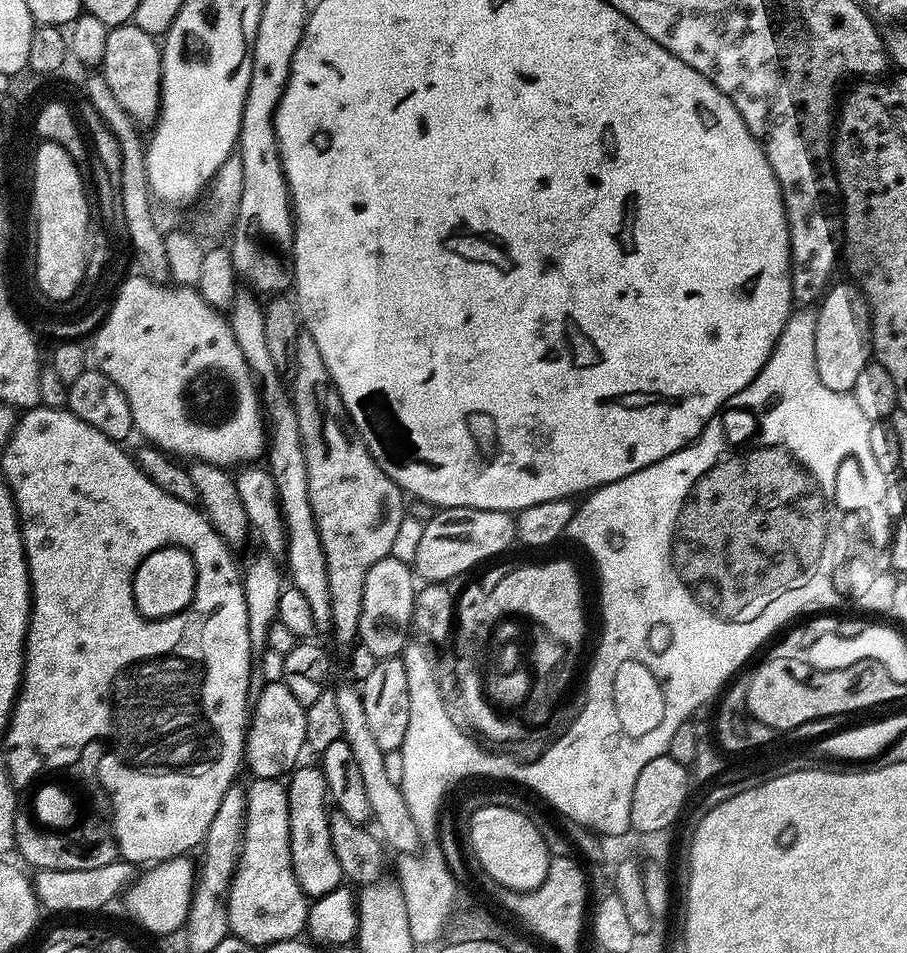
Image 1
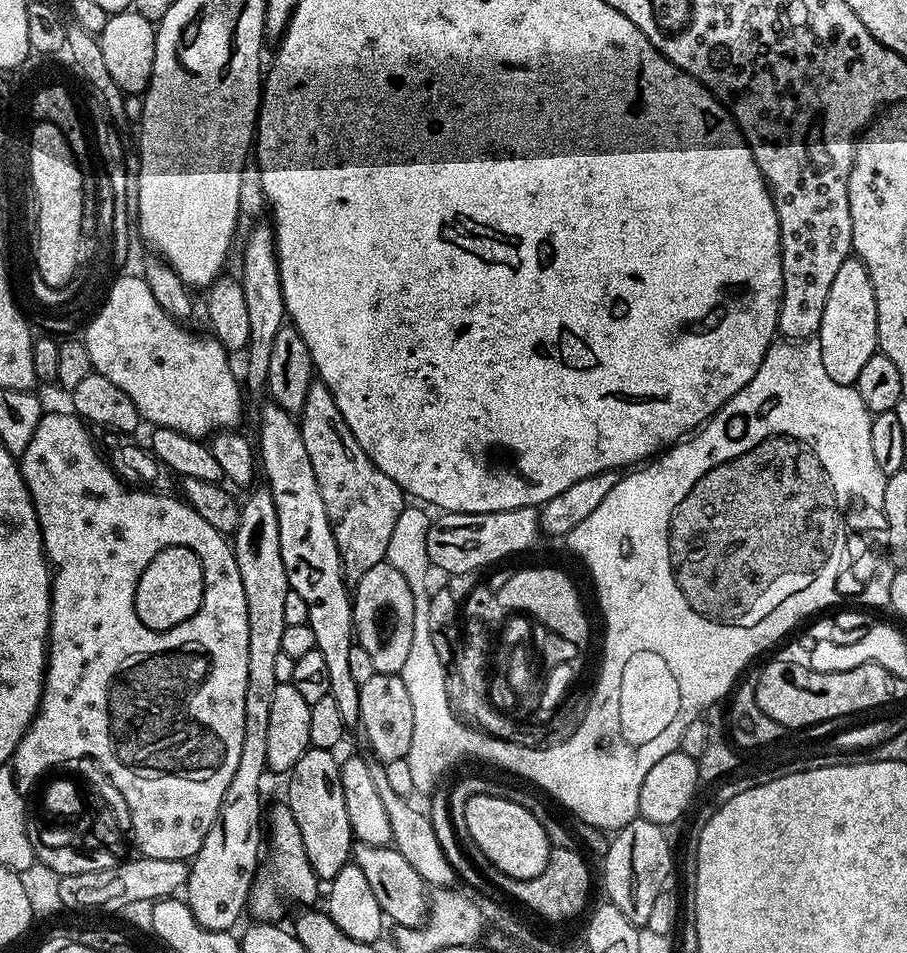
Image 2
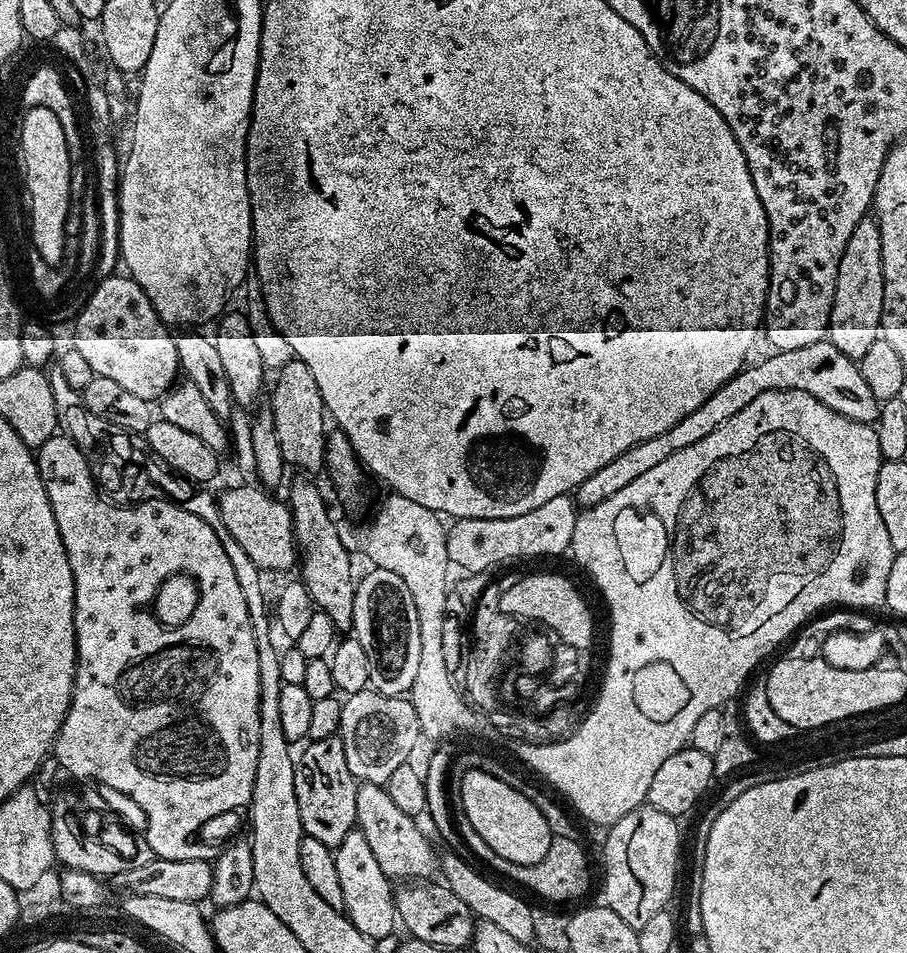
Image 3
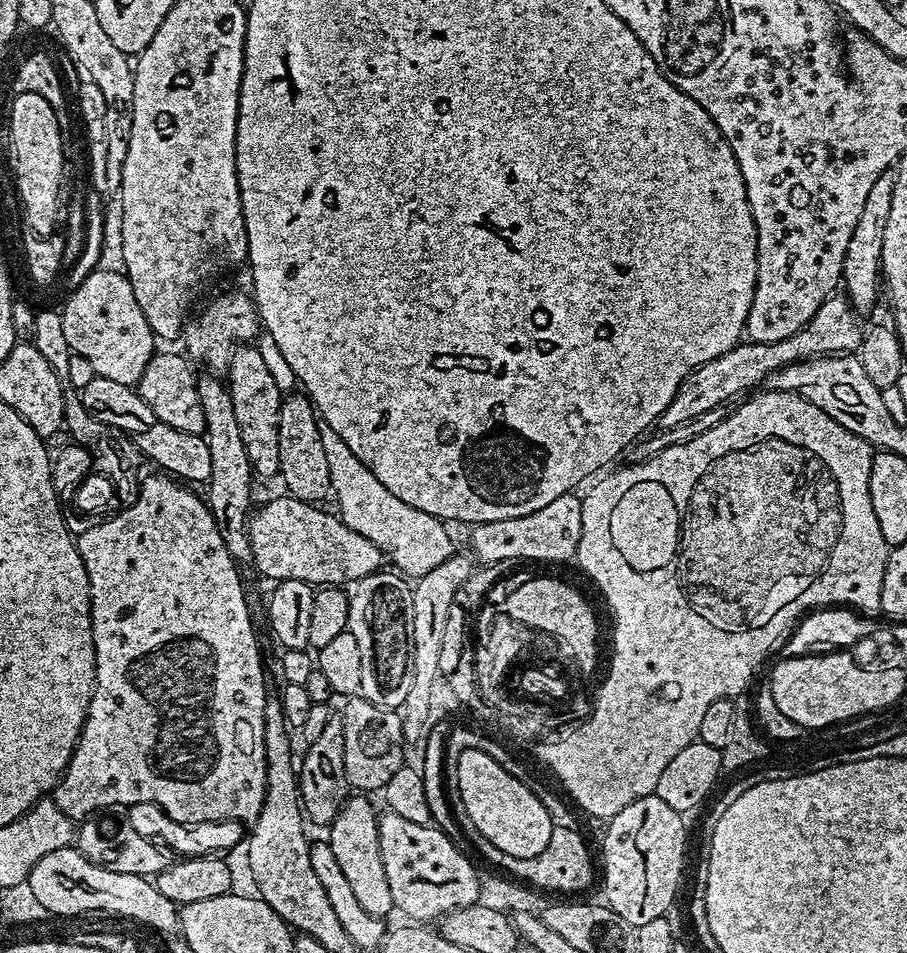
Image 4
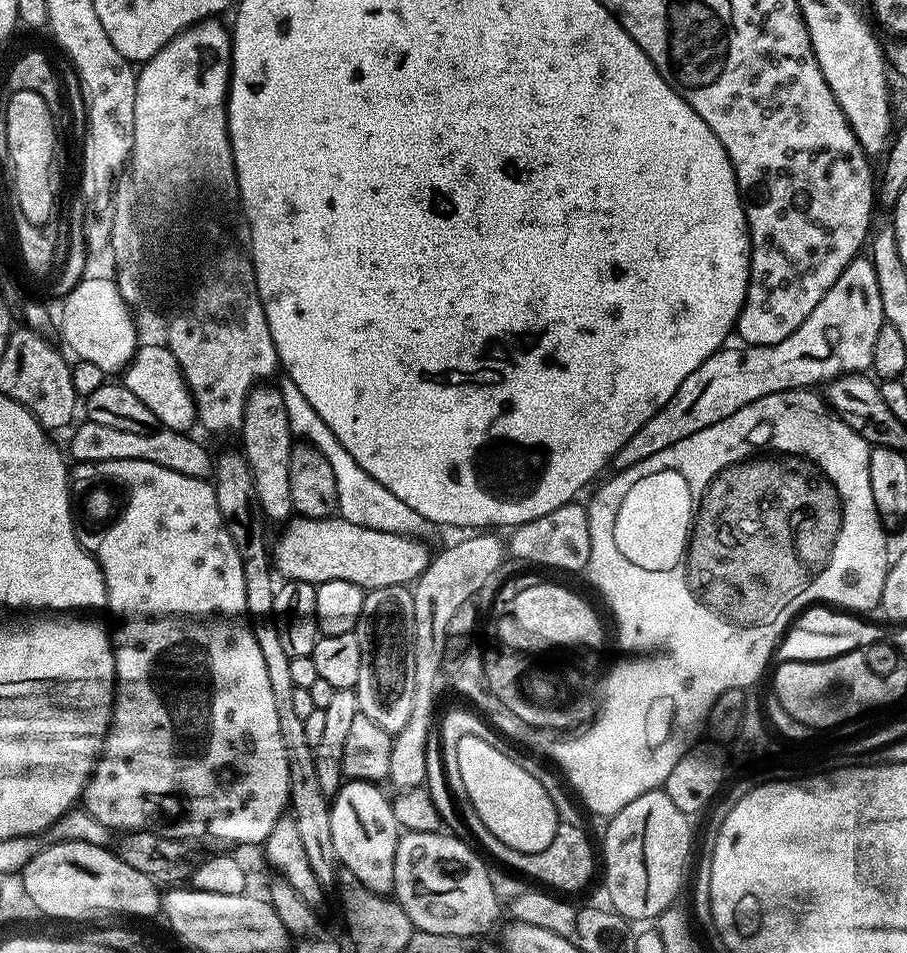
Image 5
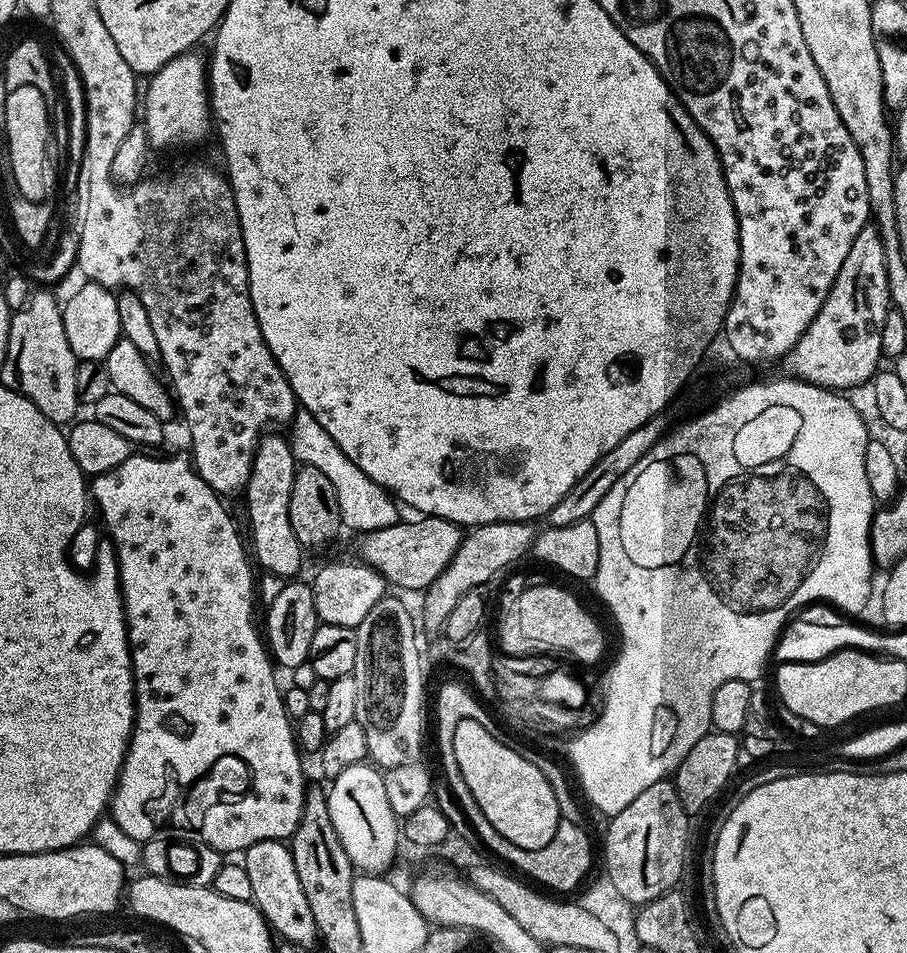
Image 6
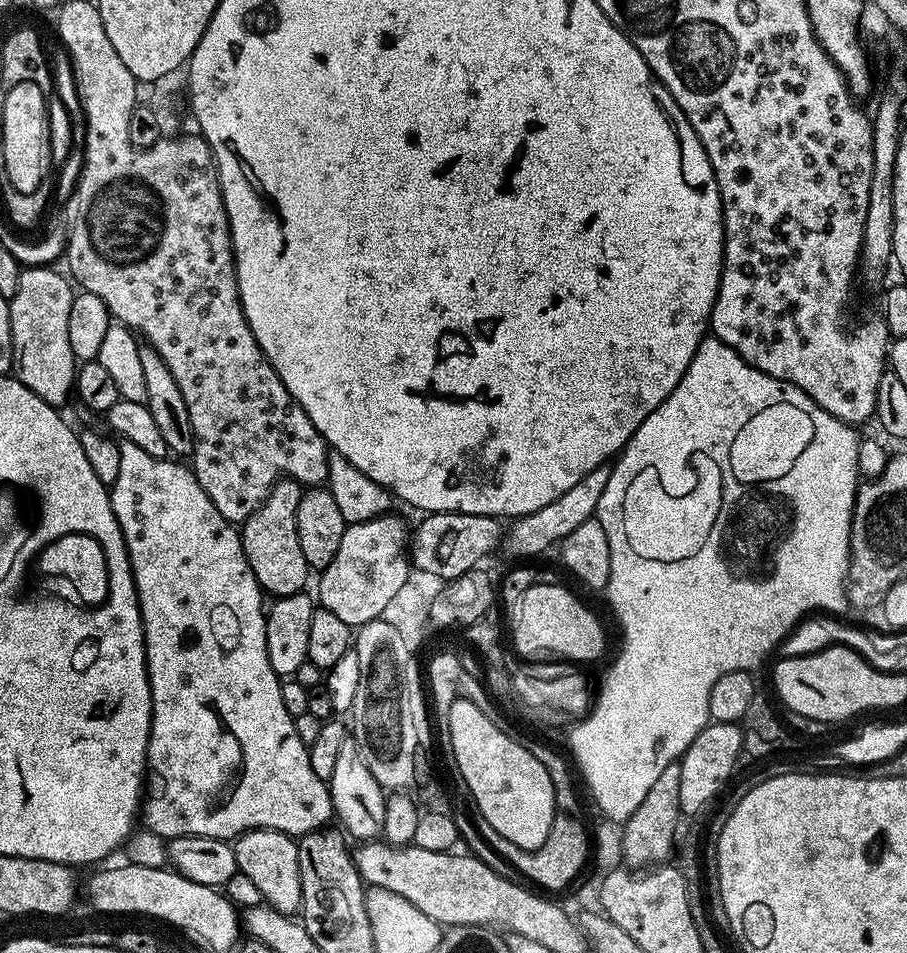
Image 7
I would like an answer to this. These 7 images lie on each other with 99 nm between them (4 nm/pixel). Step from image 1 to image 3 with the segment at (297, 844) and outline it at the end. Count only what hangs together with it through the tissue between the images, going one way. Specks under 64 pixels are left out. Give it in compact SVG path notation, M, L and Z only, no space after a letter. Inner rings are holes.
M339 734L330 738L313 740L303 745L304 753L299 754L295 761L294 798L298 798L298 818L302 818L305 836L318 838L330 849L336 849L339 844L356 828L356 777L350 774L350 766L346 766L346 750L342 746Z

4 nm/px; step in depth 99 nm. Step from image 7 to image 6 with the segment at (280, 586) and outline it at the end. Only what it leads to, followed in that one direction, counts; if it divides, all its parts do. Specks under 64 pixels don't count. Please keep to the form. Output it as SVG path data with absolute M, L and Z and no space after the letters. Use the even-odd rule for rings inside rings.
M264 434L259 439L253 454L252 470L248 473L248 528L252 531L250 552L255 563L265 568L272 576L292 578L300 568L302 545L290 530L290 490L294 490L294 478L298 461L292 453L291 443L280 436Z

